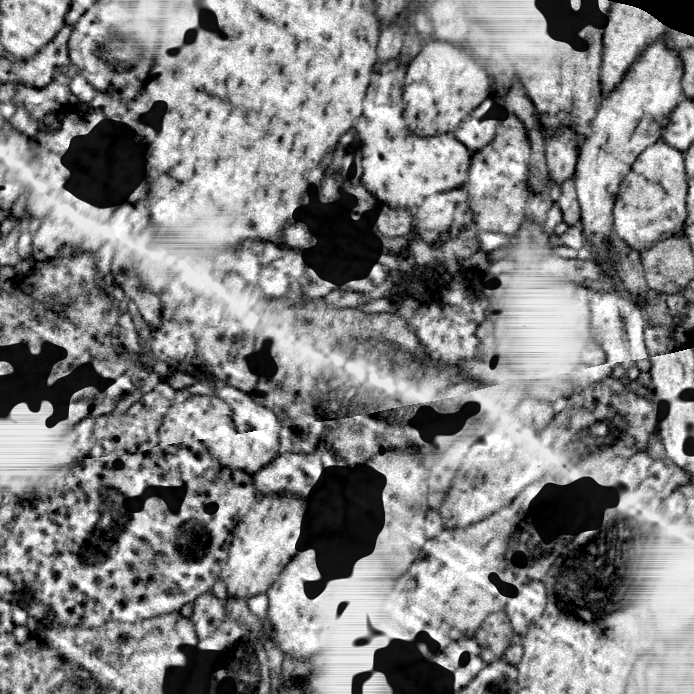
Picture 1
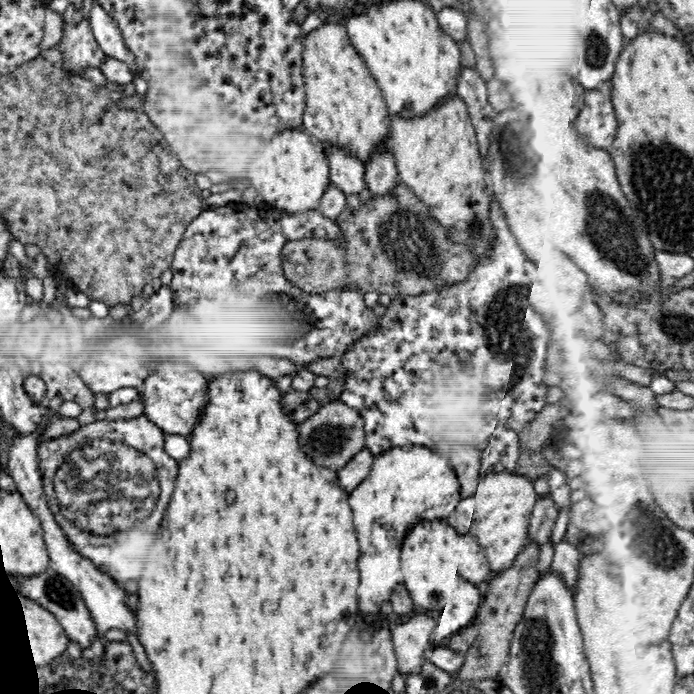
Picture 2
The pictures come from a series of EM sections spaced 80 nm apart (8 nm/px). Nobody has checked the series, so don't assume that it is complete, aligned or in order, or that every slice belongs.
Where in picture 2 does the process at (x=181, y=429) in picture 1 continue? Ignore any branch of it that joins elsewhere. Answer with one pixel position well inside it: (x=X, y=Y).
(x=291, y=171)

